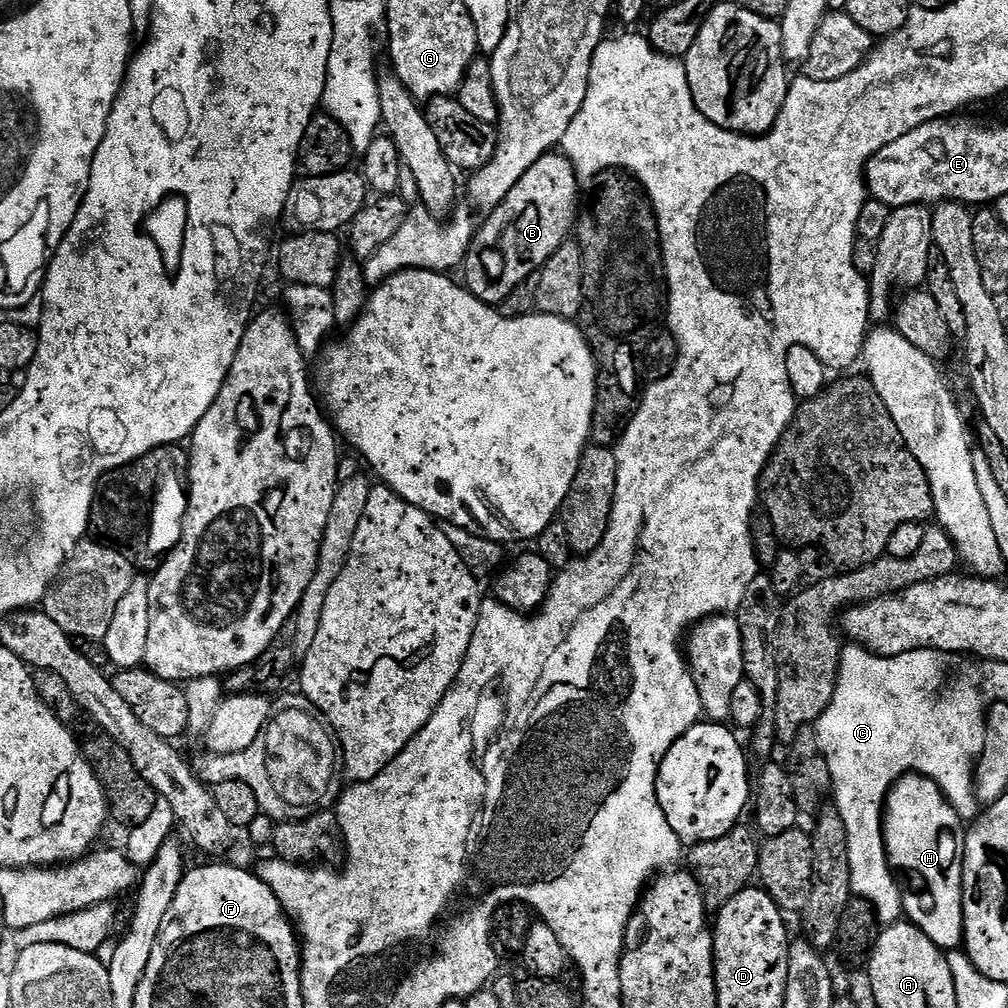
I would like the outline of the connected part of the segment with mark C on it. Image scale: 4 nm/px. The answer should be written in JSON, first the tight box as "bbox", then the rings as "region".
{"bbox":[814,643,988,926],"region":[[[849,643],[840,654],[840,673],[836,679],[834,698],[830,702],[830,706],[826,706],[826,710],[820,715],[820,719],[814,725],[816,737],[818,738],[818,746],[822,746],[822,754],[826,758],[826,766],[830,766],[830,778],[832,779],[830,796],[831,799],[836,799],[833,800],[834,806],[840,812],[842,822],[846,822],[852,891],[859,899],[869,900],[872,903],[877,918],[879,918],[881,925],[884,926],[897,923],[904,911],[904,903],[900,897],[901,885],[893,873],[891,864],[888,863],[888,852],[884,849],[884,801],[893,784],[900,777],[909,774],[928,776],[942,789],[953,810],[960,813],[961,820],[965,822],[975,821],[982,811],[982,805],[976,799],[974,791],[974,769],[976,761],[980,759],[980,754],[984,751],[984,736],[988,733],[984,692],[976,685],[976,680],[972,676],[956,676],[952,680],[952,692],[940,692],[944,688],[944,679],[948,676],[948,664],[944,660],[947,660],[945,653],[937,652],[930,648],[919,648],[913,652],[898,654],[897,656],[878,656],[875,652],[868,651],[867,648],[861,648],[859,644]]]}

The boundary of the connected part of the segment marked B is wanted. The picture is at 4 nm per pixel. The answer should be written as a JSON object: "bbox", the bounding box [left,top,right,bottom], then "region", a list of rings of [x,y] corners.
{"bbox":[462,154,581,306],"region":[[[549,154],[538,158],[522,178],[506,194],[506,198],[497,208],[487,213],[485,224],[481,223],[476,229],[475,236],[472,237],[472,244],[468,247],[468,254],[464,257],[462,265],[463,283],[473,296],[478,297],[483,304],[499,306],[527,276],[539,273],[544,264],[569,239],[574,225],[578,220],[576,212],[576,199],[580,196],[581,181],[578,179],[574,166],[562,154]]]}

